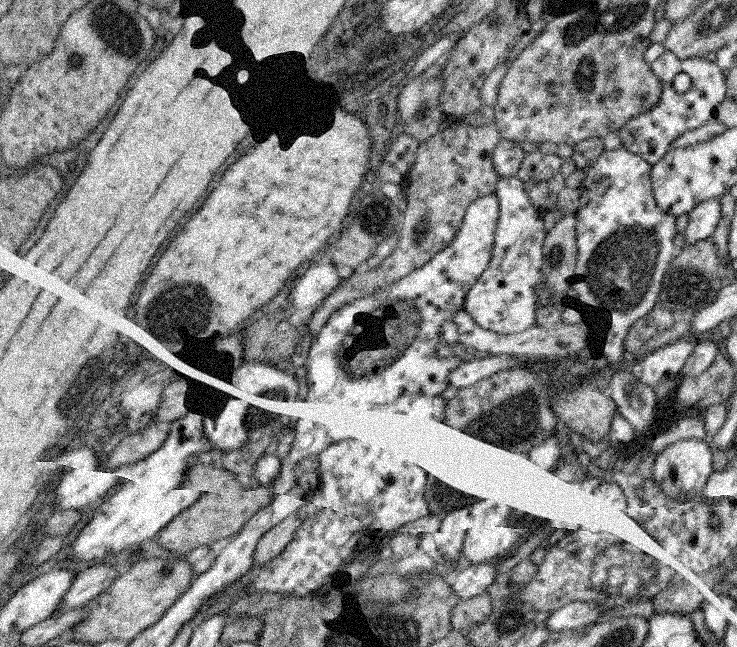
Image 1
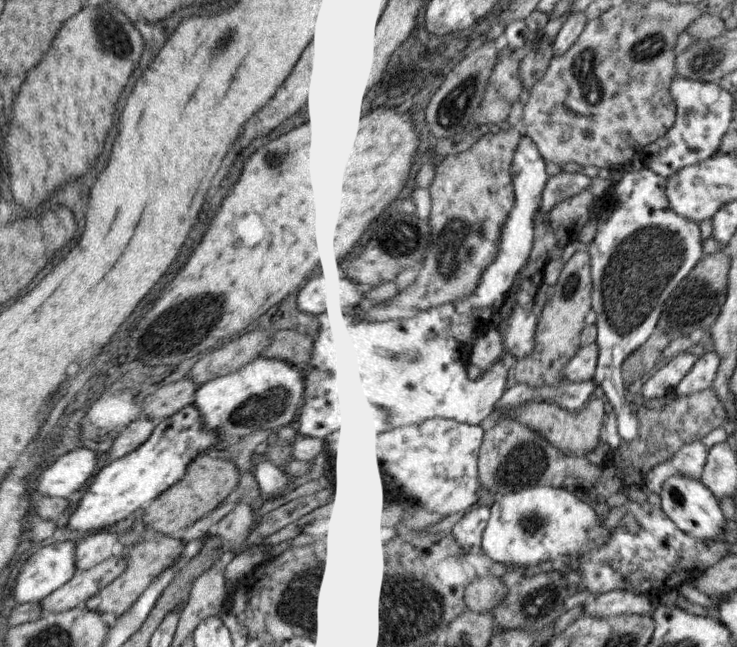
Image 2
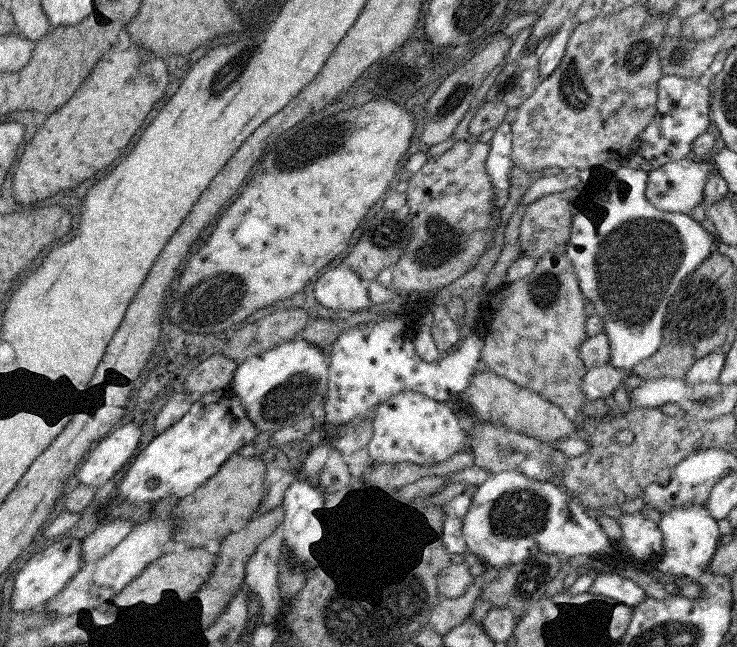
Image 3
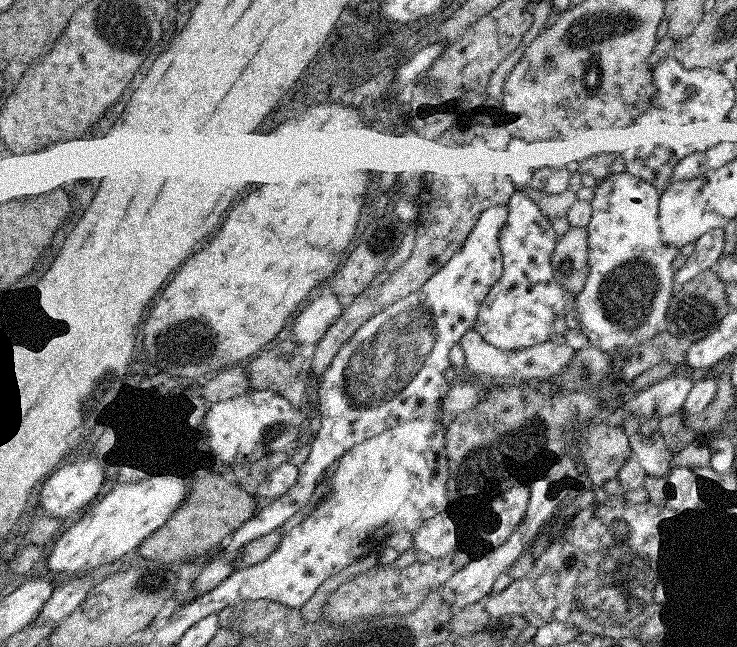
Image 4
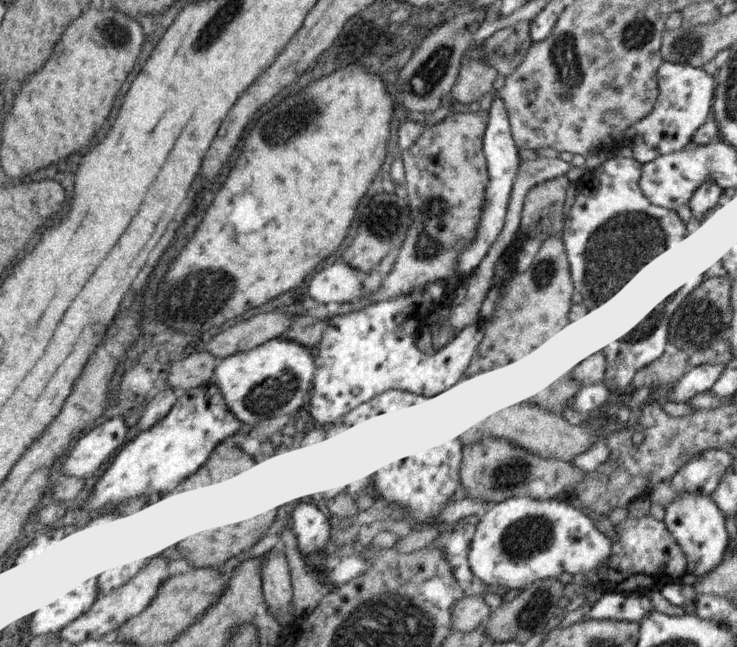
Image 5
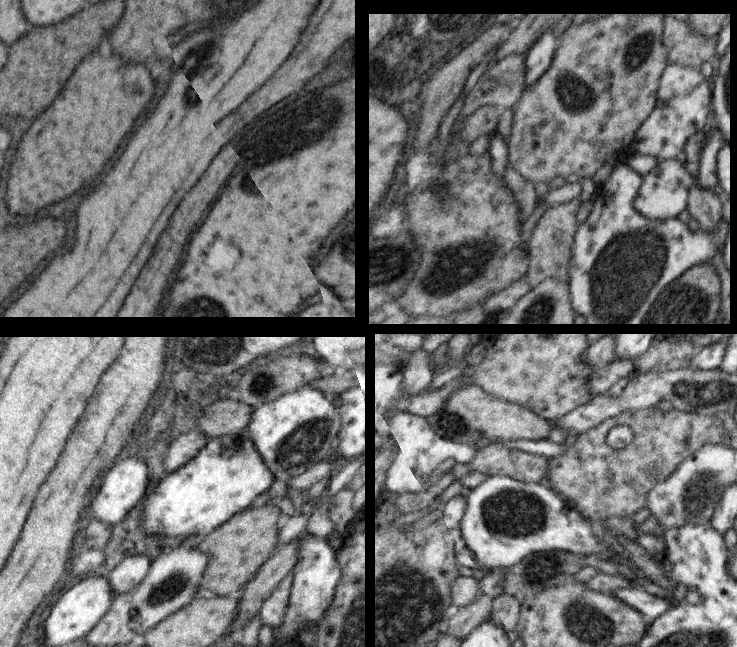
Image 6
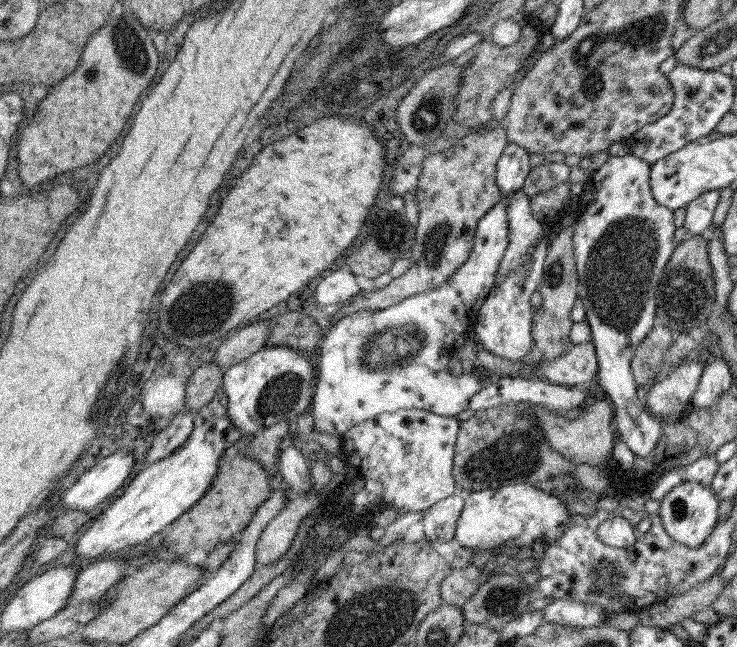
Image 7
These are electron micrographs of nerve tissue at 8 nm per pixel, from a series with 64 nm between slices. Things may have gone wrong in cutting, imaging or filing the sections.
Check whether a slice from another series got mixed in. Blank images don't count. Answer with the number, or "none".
none

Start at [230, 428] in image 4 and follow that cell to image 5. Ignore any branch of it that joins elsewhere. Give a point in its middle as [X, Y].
[271, 380]

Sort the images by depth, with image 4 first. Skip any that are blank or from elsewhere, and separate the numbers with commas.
4, 1, 7, 2, 5, 3, 6

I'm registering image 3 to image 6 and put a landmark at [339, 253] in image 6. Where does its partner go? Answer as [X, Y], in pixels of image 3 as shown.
[368, 241]

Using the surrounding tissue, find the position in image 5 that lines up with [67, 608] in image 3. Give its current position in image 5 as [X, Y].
[95, 629]

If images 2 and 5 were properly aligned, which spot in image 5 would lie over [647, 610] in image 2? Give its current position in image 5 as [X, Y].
[633, 617]

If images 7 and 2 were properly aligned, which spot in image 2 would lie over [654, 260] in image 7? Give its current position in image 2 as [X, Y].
[673, 273]

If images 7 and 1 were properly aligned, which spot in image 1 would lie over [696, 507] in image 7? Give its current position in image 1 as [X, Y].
[688, 473]

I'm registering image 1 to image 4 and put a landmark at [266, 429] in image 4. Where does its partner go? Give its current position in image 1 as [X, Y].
[250, 413]

